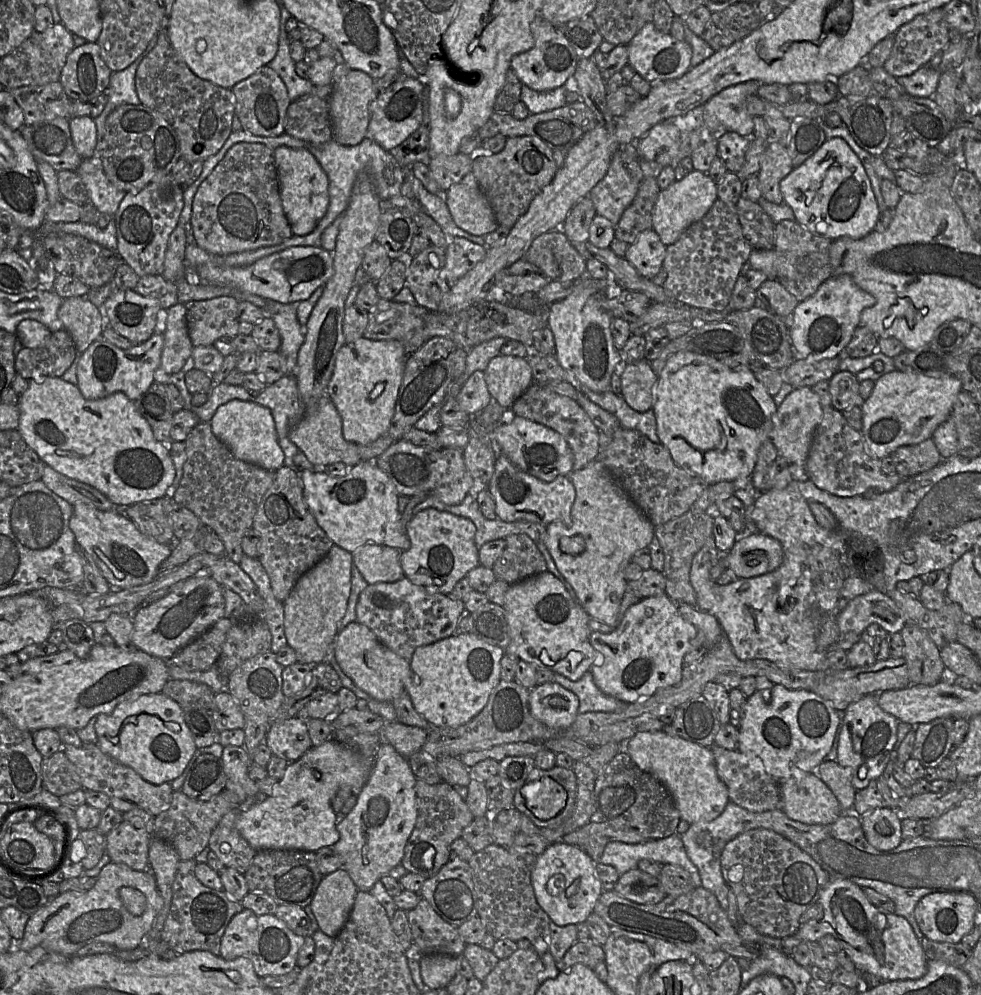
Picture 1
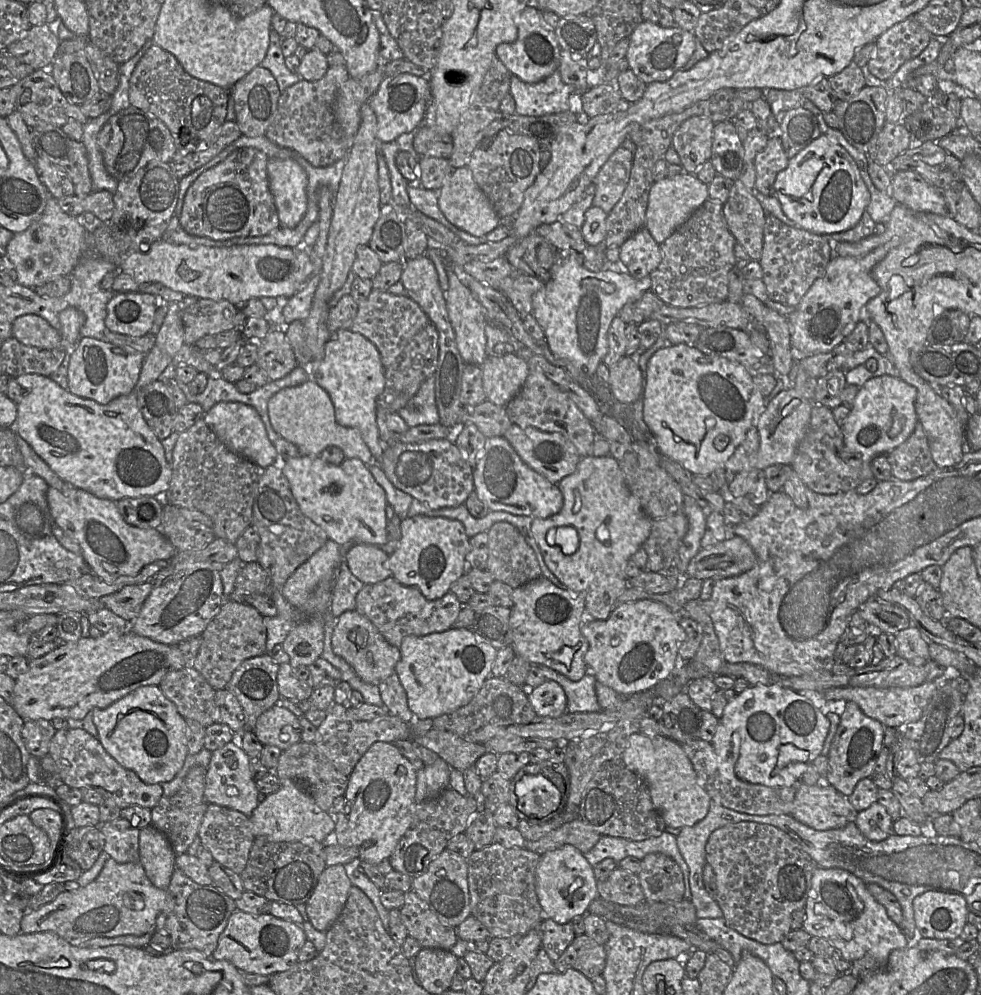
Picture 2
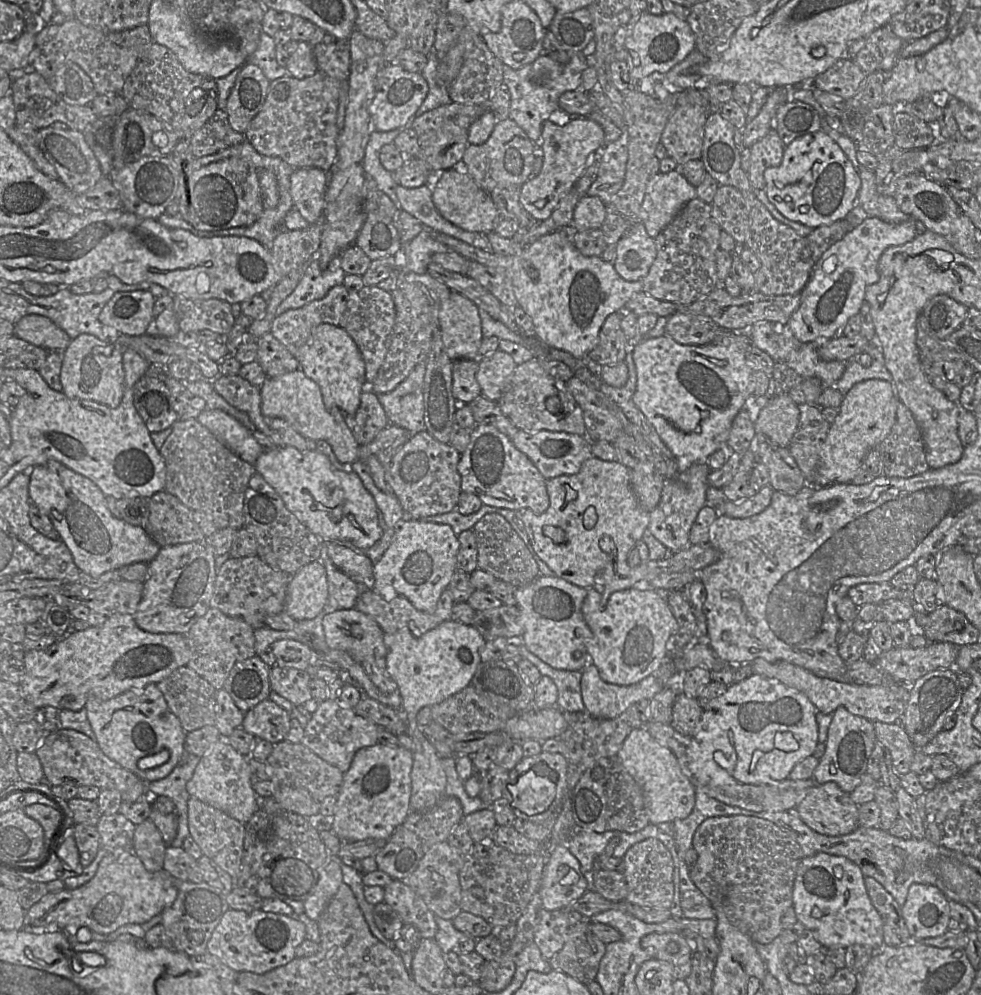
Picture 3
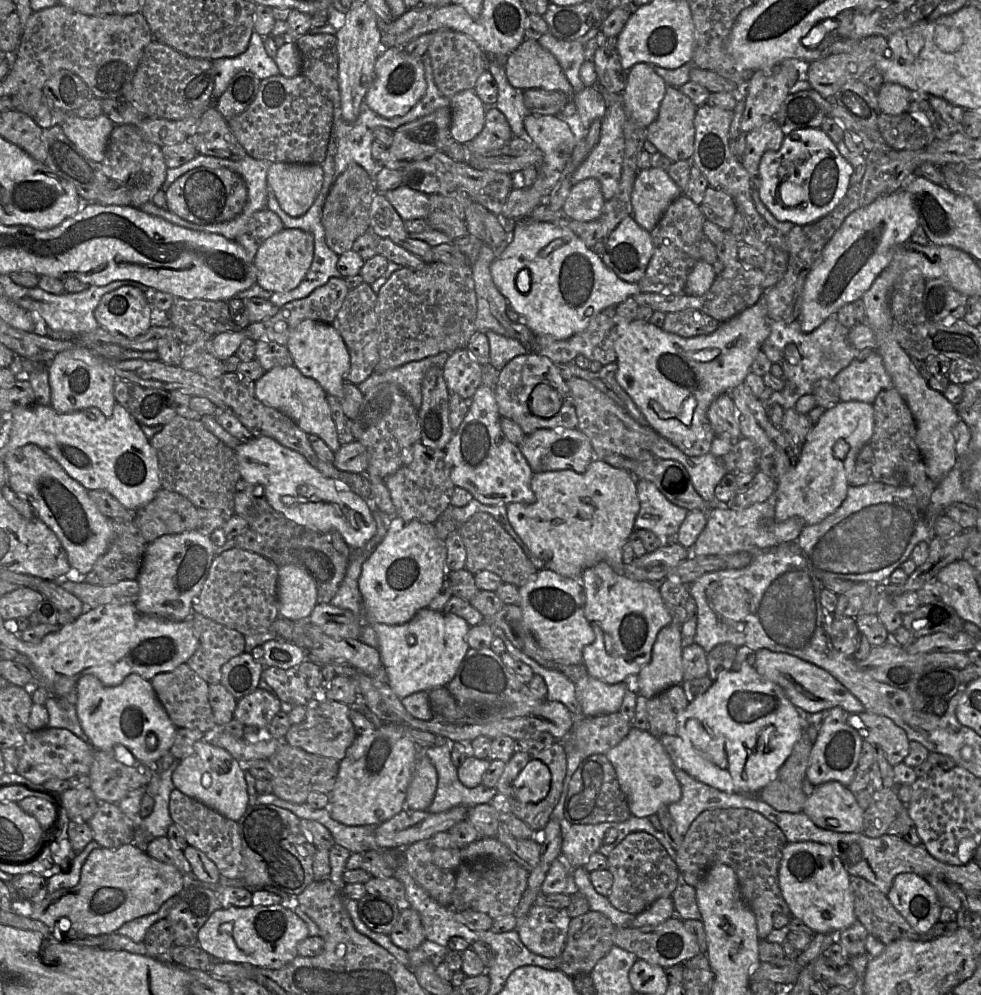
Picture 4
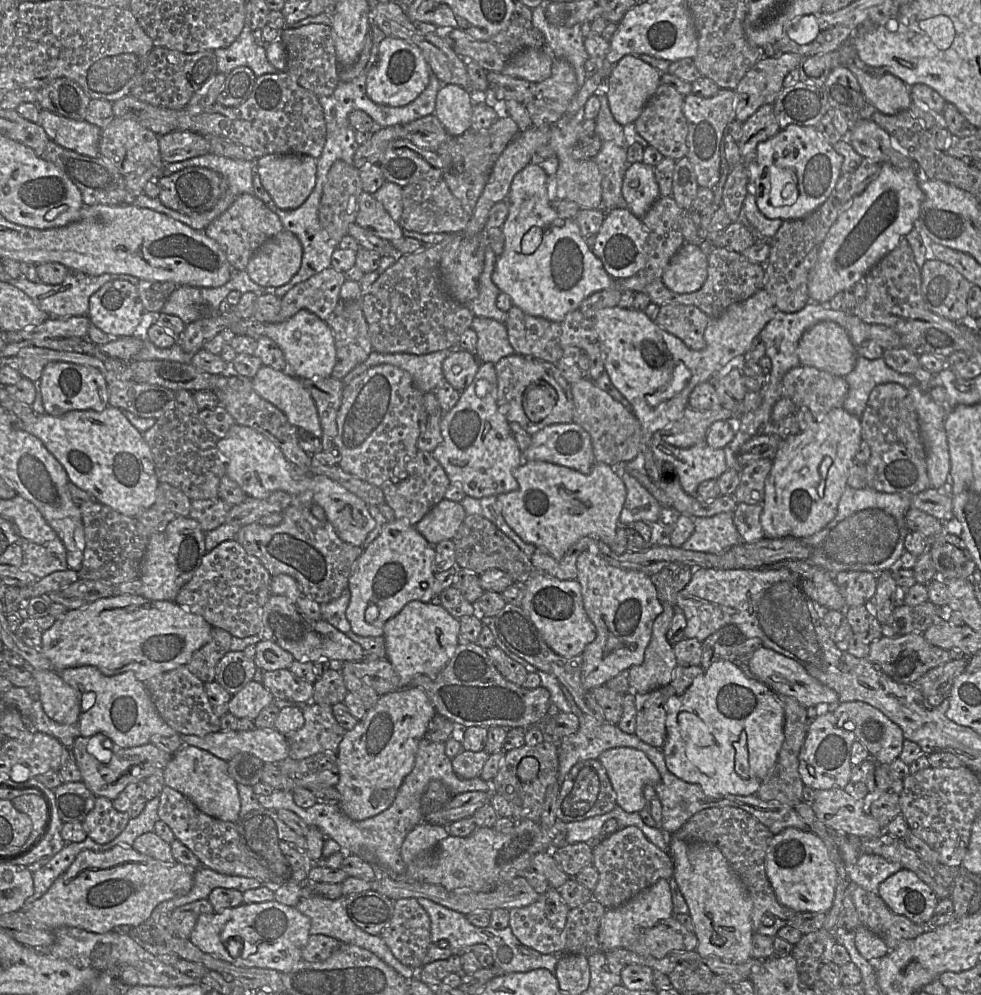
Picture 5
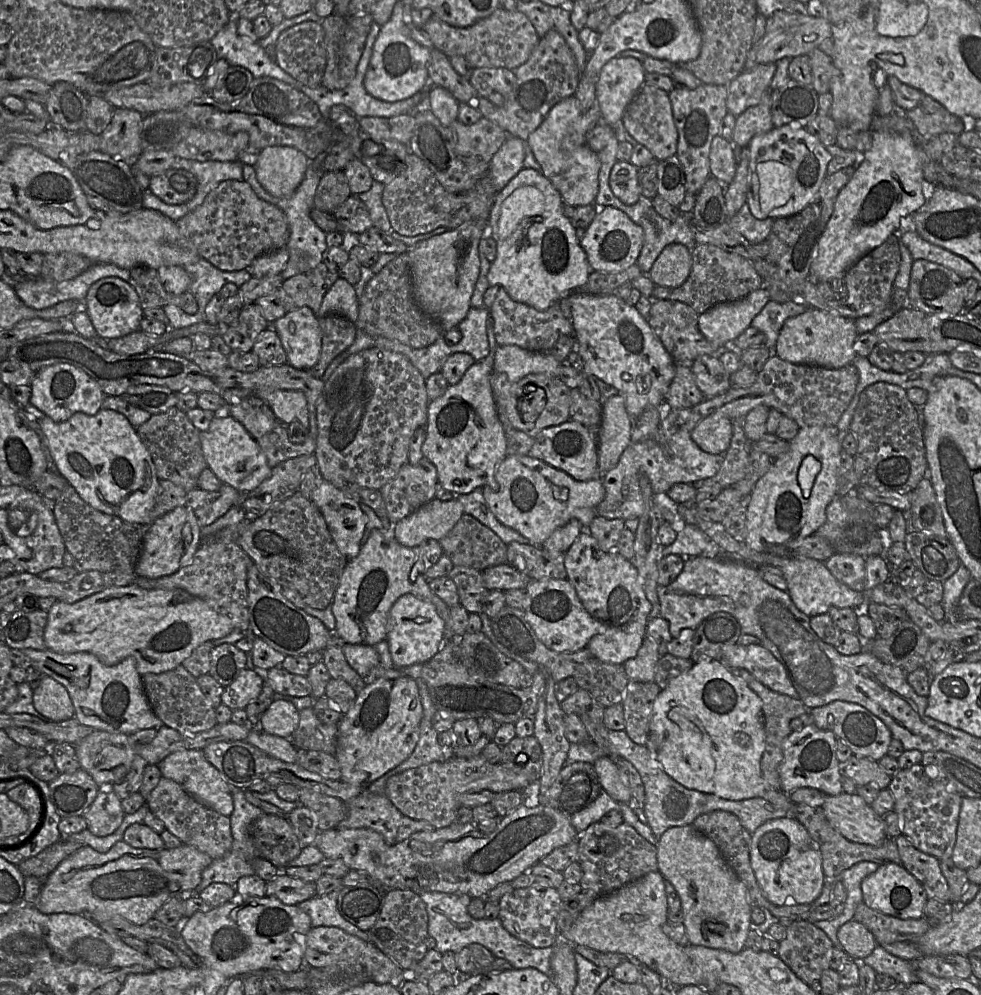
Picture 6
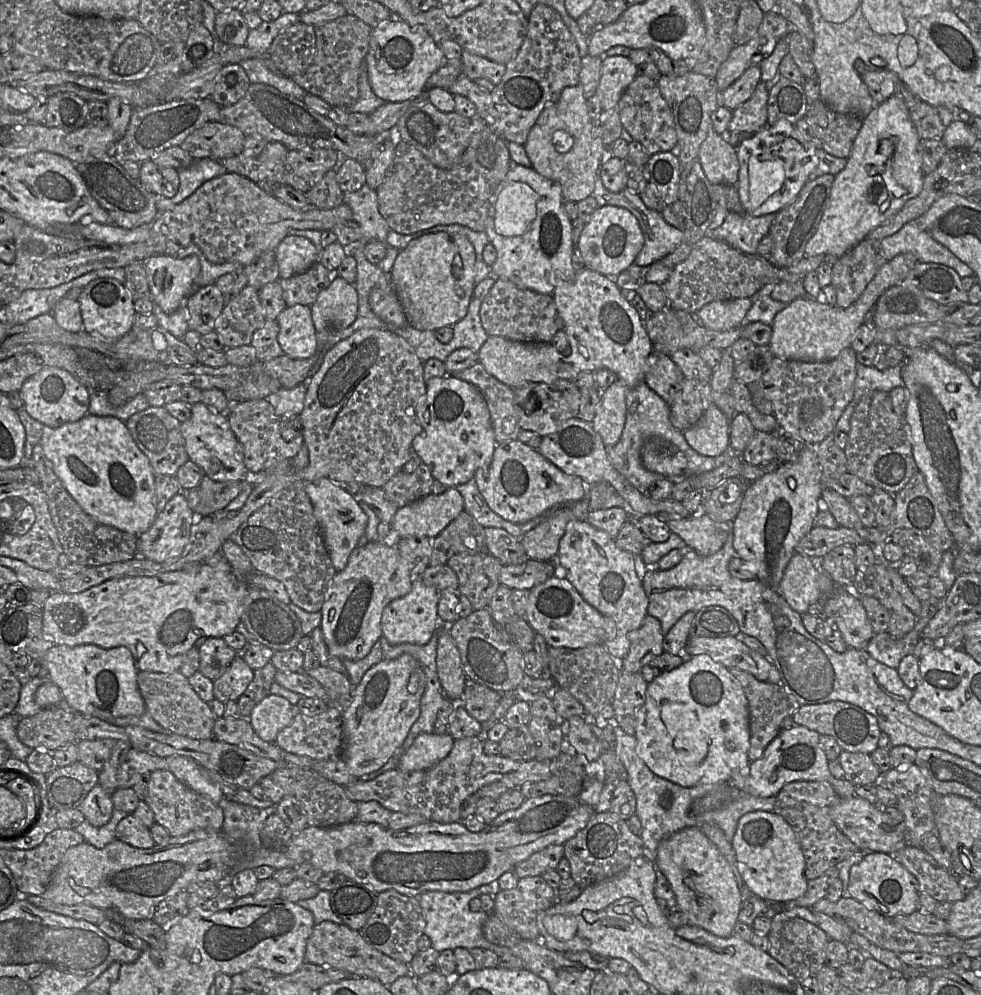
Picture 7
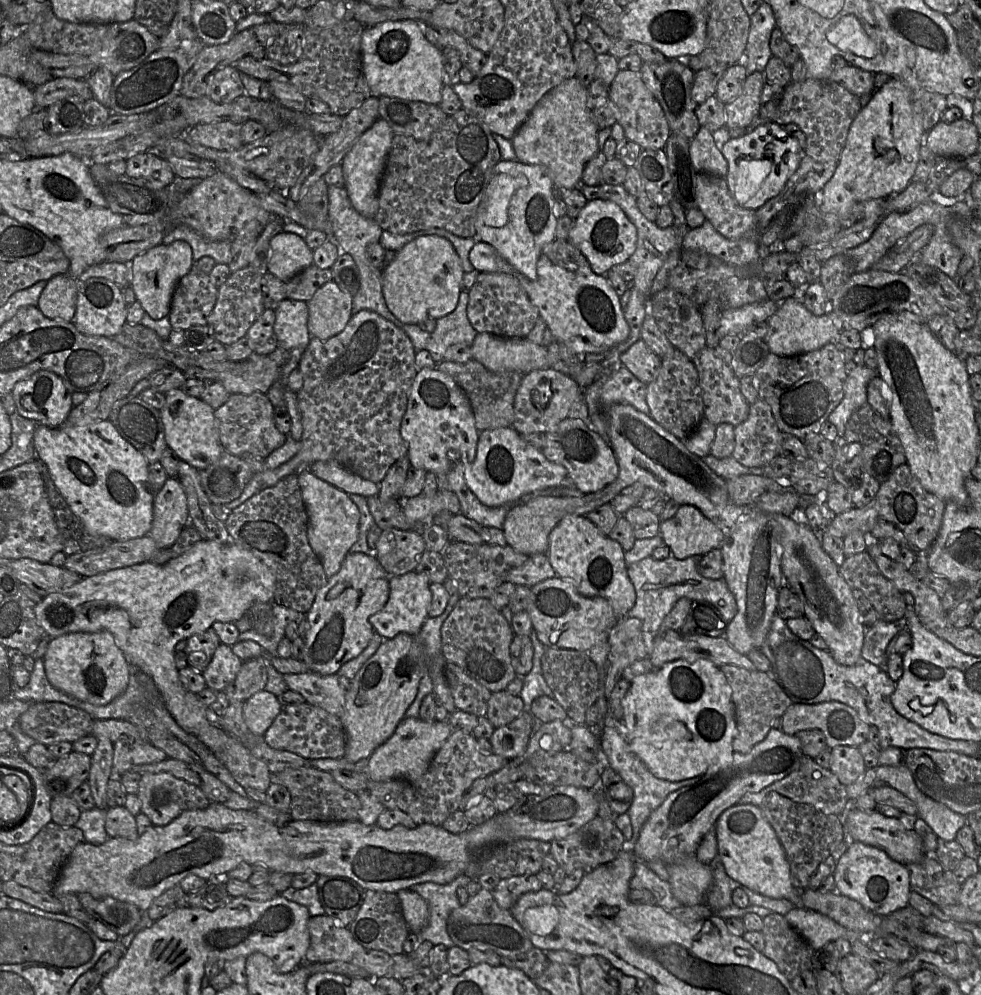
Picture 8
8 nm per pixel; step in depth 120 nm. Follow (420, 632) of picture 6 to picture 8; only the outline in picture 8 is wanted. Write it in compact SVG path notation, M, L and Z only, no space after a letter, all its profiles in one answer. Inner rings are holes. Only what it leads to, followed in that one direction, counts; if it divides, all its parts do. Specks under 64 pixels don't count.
M416 571L390 576L390 596L387 603L382 610L369 618L375 632L384 639L394 638L400 633L416 636L429 617L428 610L432 600L430 583L427 575Z

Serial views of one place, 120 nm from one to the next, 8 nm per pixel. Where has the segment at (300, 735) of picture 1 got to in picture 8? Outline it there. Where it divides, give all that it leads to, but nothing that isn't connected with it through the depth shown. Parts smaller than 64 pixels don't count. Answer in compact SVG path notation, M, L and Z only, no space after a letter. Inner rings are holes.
M221 643L201 674L207 687L215 692L224 692L224 689L236 678L242 664L243 661L233 653L231 647Z

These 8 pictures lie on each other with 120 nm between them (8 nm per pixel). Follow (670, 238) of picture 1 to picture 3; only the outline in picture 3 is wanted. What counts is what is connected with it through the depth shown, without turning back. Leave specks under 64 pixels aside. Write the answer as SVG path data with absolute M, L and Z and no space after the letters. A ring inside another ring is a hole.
M679 165L674 171L668 173L659 172L653 176L650 176L648 180L640 210L640 222L644 225L648 235L655 239L659 233L677 216L684 205L695 198L697 198L696 187L692 186L679 172Z

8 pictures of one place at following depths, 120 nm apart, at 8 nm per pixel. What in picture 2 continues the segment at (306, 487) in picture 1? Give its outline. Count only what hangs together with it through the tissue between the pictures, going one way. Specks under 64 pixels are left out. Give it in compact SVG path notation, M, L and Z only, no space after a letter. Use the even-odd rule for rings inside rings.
M301 455L285 460L282 471L302 513L321 527L328 539L341 546L386 543L386 495L362 460L345 459L341 465L333 465L320 456Z

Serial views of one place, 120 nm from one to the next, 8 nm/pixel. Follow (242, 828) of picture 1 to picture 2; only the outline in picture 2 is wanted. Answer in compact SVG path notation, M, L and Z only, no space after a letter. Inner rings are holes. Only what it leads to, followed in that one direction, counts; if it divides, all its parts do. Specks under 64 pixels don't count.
M290 779L282 780L280 788L258 804L249 821L255 838L263 837L272 842L315 840L322 843L335 829L334 817L321 810L312 797Z

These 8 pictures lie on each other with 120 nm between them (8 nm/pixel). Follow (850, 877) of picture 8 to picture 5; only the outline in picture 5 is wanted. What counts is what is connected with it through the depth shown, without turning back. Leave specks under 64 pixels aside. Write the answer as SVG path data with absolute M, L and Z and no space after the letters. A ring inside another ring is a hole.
M902 868L879 885L878 896L895 914L905 916L914 923L924 924L935 915L939 901L935 892L911 870Z

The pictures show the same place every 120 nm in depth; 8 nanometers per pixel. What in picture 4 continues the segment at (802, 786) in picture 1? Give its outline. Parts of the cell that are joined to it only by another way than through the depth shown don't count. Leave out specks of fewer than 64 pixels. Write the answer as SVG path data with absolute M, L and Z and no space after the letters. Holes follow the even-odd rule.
M839 782L814 788L802 811L817 827L839 833L862 833L864 812L854 794Z

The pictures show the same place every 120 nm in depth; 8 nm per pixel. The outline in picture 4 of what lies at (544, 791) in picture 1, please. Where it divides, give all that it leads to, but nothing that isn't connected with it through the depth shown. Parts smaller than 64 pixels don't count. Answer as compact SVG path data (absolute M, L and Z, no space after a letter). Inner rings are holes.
M540 760L527 763L513 780L515 799L522 803L538 803L546 798L551 788L551 772Z

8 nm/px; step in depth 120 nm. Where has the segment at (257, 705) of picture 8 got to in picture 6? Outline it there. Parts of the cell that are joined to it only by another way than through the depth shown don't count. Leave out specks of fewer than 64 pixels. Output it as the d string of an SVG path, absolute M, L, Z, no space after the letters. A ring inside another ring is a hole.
M273 700L260 719L260 729L268 734L290 738L296 731L300 713L289 701Z

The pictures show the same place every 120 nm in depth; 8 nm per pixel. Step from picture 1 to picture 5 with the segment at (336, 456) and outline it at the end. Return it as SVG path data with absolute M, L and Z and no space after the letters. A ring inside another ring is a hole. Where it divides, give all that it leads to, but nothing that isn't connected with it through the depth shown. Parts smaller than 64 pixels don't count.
M262 366L251 382L254 391L282 411L292 425L321 438L315 402L299 378L288 371Z

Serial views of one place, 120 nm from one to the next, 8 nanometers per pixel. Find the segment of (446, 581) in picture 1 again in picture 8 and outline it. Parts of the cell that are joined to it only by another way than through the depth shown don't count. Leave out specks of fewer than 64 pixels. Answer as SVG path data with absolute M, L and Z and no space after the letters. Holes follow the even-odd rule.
M364 553L347 554L340 570L318 590L305 616L309 628L301 661L309 672L336 674L346 662L357 657L368 646L375 633L369 618L386 605L390 596L389 579L390 575L376 557Z

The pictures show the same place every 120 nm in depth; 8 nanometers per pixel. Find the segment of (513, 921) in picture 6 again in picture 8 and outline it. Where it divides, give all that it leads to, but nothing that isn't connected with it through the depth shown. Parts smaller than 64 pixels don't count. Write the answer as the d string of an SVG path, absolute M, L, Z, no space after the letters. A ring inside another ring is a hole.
M521 875L501 879L492 893L498 905L510 911L523 894L537 892L542 888L537 875Z

